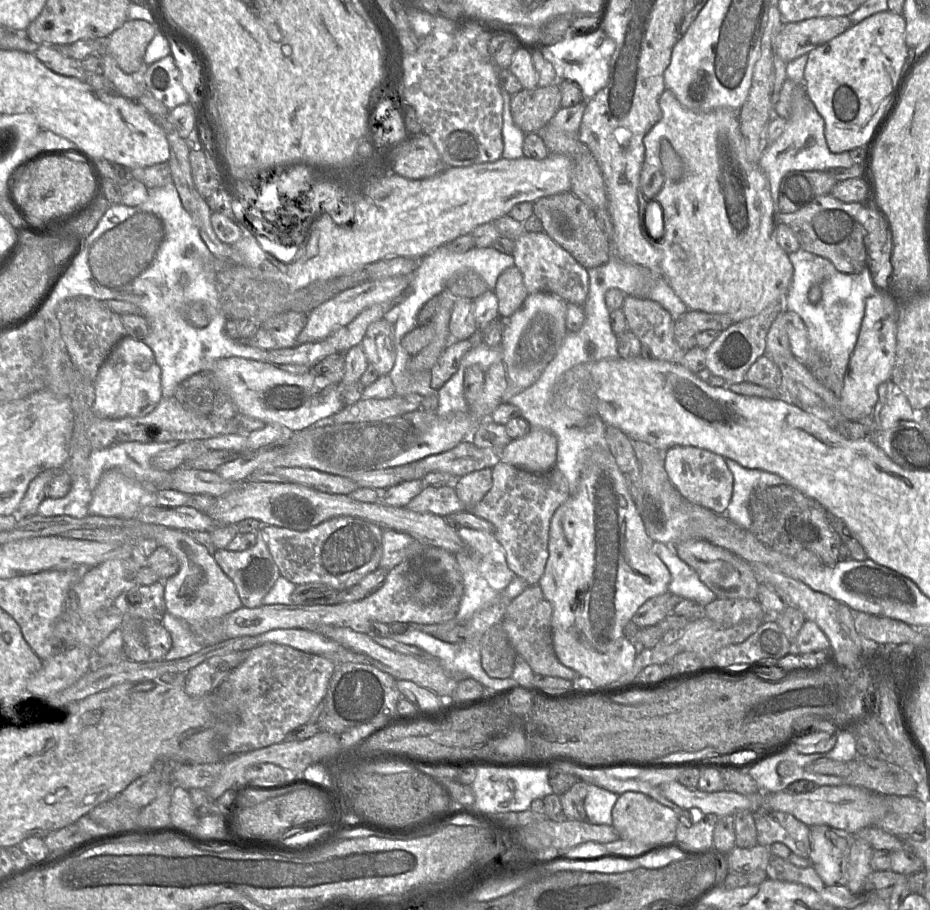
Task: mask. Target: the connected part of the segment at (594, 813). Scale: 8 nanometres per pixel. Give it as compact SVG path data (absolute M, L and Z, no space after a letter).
M588 784L584 800L587 821L597 825L612 825L612 809L619 795Z

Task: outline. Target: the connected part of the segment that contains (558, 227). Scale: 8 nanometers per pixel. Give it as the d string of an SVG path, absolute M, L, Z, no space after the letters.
M572 192L540 198L533 203L534 214L541 220L544 232L568 251L586 269L606 264L612 256L612 244L601 229L593 211Z

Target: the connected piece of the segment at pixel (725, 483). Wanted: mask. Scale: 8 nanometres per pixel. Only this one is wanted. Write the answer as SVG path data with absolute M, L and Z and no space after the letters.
M676 445L663 451L663 458L669 479L686 500L725 514L732 497L733 475L723 456L695 446Z

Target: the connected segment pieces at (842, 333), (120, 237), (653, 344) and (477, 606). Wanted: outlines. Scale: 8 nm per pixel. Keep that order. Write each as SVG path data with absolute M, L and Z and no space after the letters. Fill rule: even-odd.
M801 245L788 256L793 265L793 277L786 295L786 307L796 312L807 328L810 351L815 358L815 365L809 368L839 398L849 357L859 336L866 299L876 293L870 272L873 266L866 266L860 273L841 273L828 259L804 250ZM814 285L821 287L822 298L818 303L812 303L808 296Z
M173 181L163 187L148 190L147 200L138 206L117 204L107 209L96 228L87 236L82 252L37 316L48 318L56 312L60 302L77 296L135 304L149 324L149 333L143 341L152 349L161 369L162 398L174 397L177 386L183 380L197 373L210 373L214 363L222 358L240 357L278 365L272 362L270 350L252 347L225 334L228 318L221 311L216 275L222 265L226 264L222 264L208 249L191 216L184 209ZM190 304L202 304L209 309L210 320L205 327L194 327L186 320L184 309Z
M625 295L622 310L630 331L641 342L645 354L658 360L680 363L687 351L676 342L674 319L658 302Z
M463 526L458 529L458 535L467 546L467 550L455 554L463 584L463 594L455 620L467 622L476 613L500 600L516 575L509 568L505 550L493 533Z

